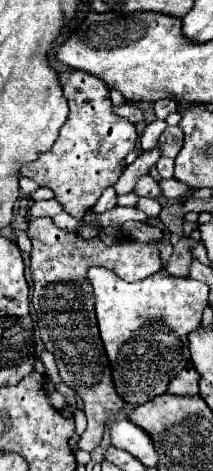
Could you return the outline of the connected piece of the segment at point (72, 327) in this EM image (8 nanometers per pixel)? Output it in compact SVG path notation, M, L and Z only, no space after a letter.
M39 217L29 221L27 231L33 251L31 251L31 275L33 275L33 307L37 311L37 325L45 349L53 353L57 367L61 371L63 383L69 385L83 399L83 413L87 415L87 431L81 435L79 449L91 453L99 447L103 439L103 429L107 421L119 413L125 403L117 395L109 361L99 337L95 299L91 283L87 279L89 267L99 266L111 269L125 281L141 281L163 269L159 259L159 247L155 241L139 243L133 239L121 239L115 245L105 245L99 237L83 239L77 233L63 231L55 227L53 219Z

